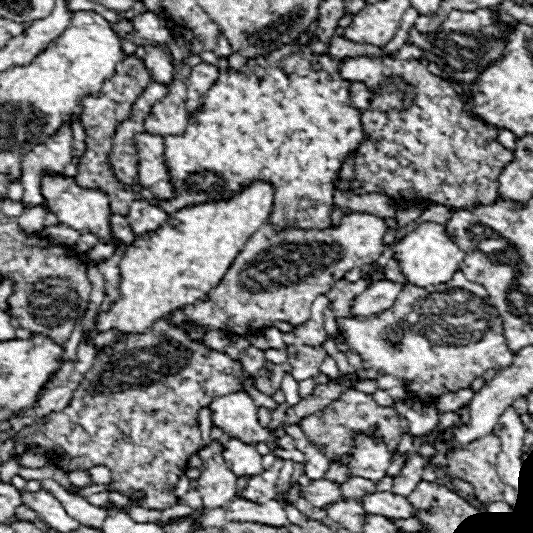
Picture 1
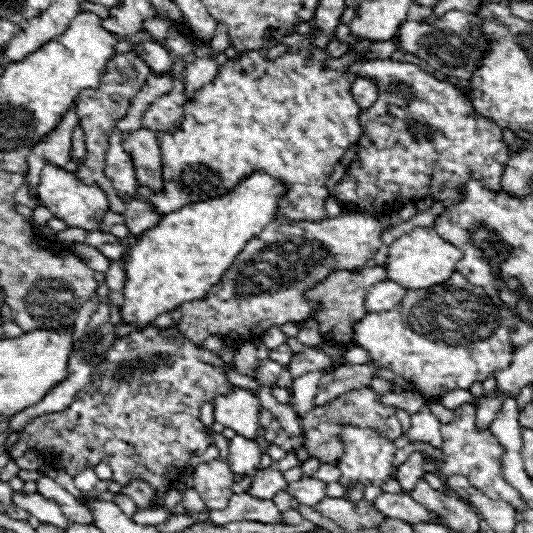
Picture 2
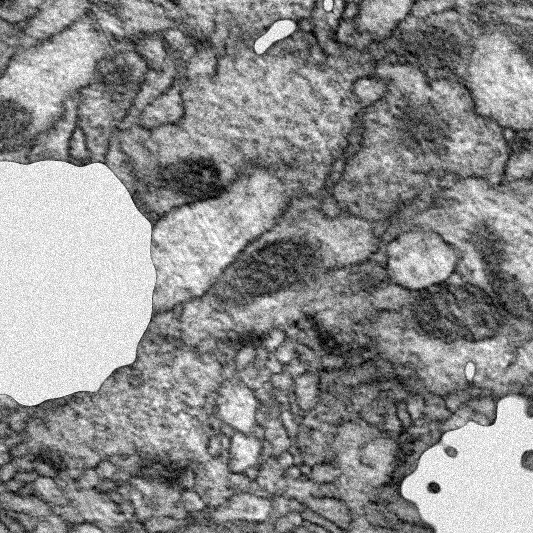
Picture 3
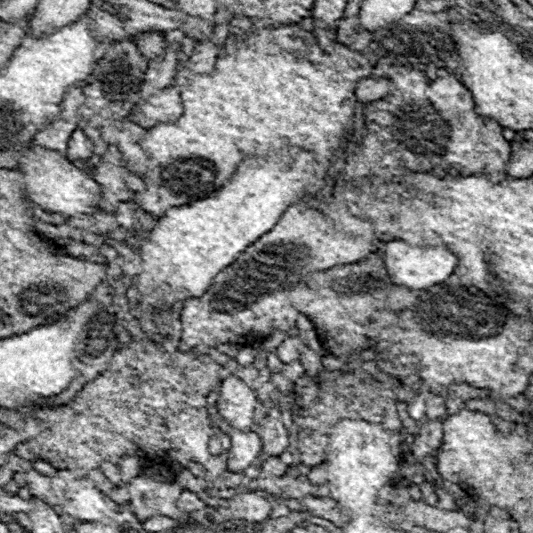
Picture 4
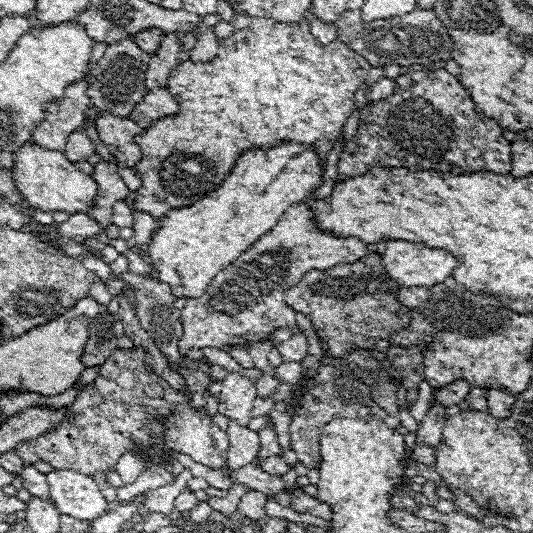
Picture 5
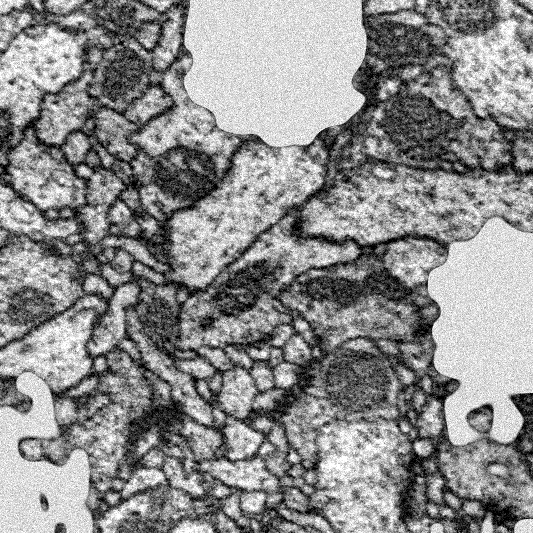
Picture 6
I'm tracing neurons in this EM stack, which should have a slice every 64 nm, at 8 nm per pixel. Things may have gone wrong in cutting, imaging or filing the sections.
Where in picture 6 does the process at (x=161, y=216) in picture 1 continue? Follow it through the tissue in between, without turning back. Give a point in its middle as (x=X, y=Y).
(x=120, y=215)

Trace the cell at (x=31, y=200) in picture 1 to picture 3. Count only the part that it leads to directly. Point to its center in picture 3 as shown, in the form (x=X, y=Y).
(x=56, y=141)

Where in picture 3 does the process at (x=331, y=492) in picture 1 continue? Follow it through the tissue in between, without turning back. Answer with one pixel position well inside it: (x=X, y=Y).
(x=303, y=493)

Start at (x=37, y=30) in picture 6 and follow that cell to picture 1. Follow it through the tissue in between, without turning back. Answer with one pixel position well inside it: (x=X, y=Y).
(x=33, y=103)

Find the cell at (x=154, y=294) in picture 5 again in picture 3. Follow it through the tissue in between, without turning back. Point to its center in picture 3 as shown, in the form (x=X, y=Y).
(x=165, y=324)

